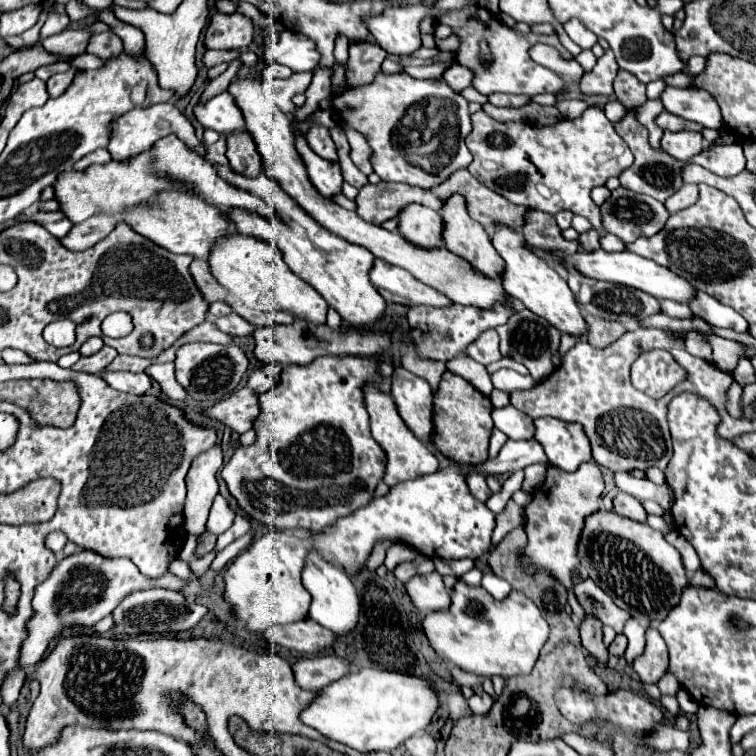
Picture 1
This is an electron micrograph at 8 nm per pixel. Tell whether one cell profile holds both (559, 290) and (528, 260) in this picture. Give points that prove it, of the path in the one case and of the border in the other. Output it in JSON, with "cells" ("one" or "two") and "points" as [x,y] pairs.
{"cells":"one","points":[[541,279]]}

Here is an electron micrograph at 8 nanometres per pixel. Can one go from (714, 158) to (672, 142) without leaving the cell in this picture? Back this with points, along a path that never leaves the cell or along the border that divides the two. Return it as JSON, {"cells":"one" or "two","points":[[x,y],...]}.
{"cells":"two","points":[[686,162],[690,161],[693,157],[699,155],[699,153],[701,153],[701,151],[704,149],[704,146],[707,145]]}

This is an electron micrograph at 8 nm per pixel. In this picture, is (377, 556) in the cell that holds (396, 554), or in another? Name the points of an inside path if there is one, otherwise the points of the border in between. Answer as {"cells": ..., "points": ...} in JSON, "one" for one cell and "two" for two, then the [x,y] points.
{"cells":"two","points":[[384,564],[385,557],[387,555],[387,549],[389,549],[389,547],[392,547],[393,545],[395,545],[395,543],[398,542]]}

